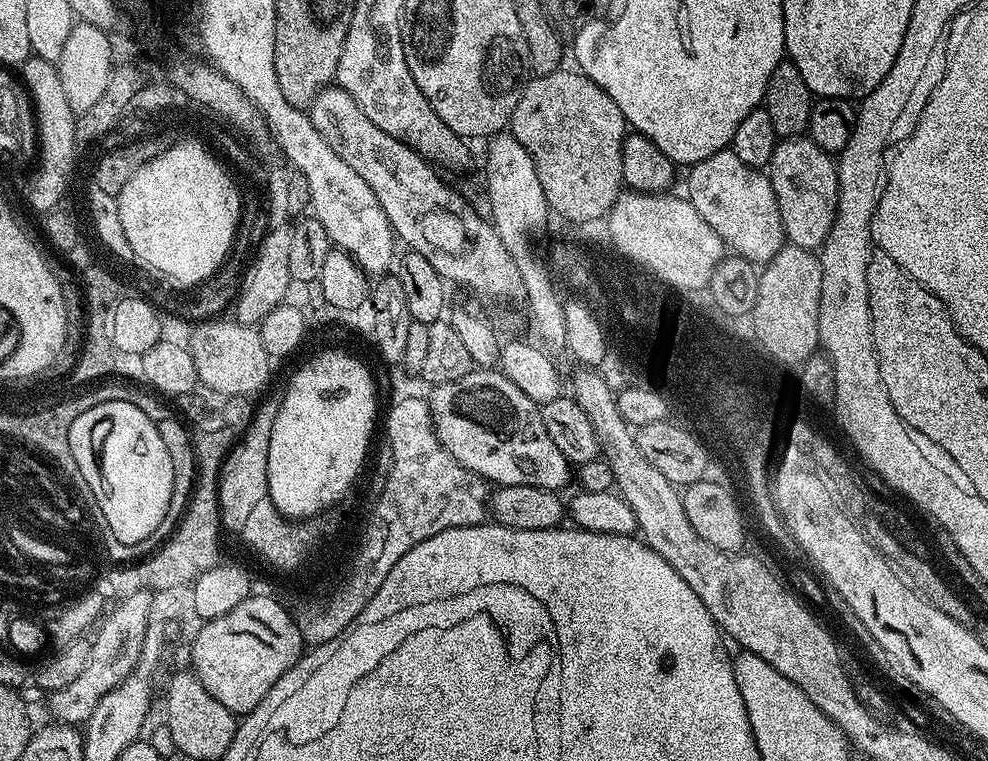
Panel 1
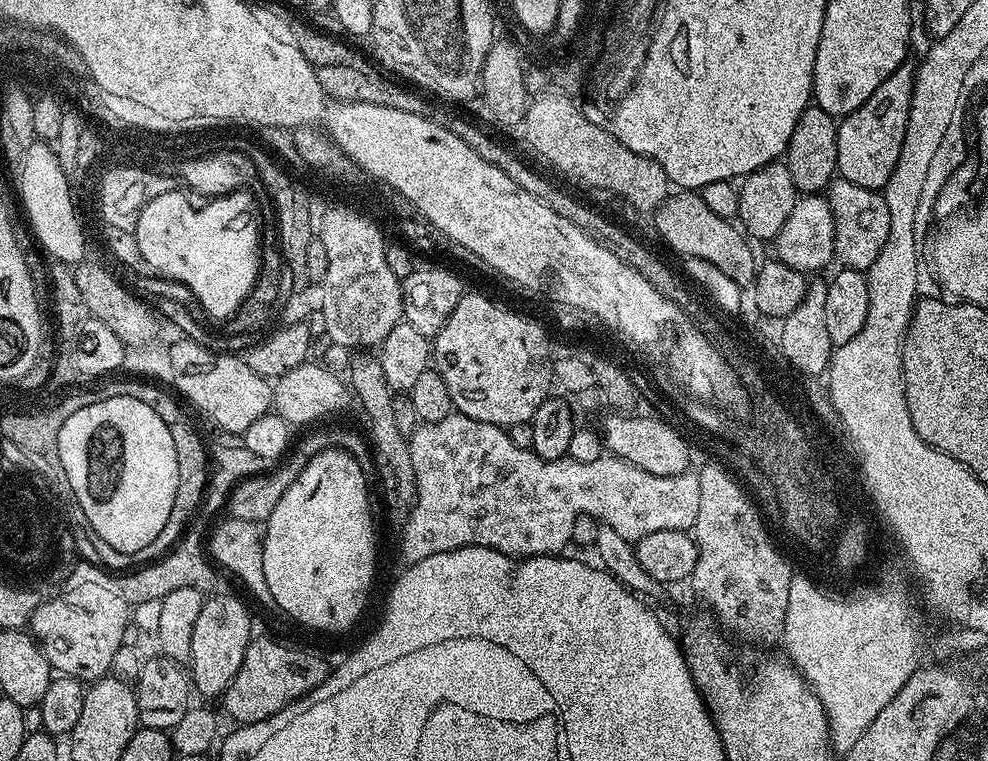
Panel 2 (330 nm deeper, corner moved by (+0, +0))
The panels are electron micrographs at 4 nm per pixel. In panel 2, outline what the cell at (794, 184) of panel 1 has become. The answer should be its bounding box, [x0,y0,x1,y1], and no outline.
[826,178,891,270]

